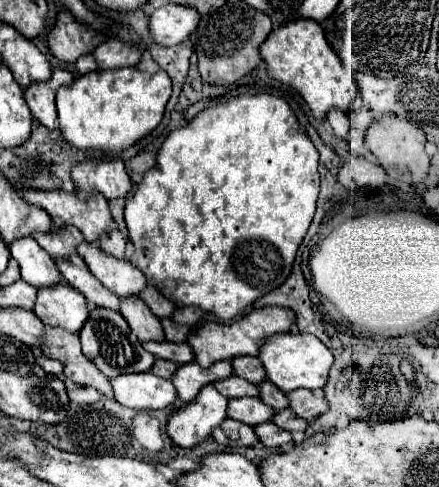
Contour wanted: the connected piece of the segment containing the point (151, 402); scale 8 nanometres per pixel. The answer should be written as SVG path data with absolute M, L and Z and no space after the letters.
M124 374L112 378L116 400L132 410L162 410L174 404L176 388L170 380L156 378L156 374Z

